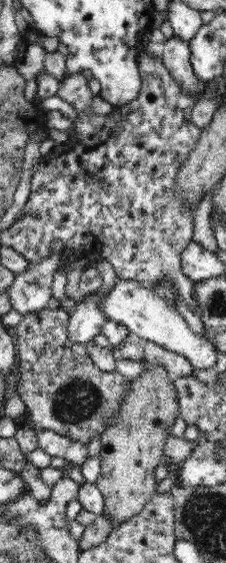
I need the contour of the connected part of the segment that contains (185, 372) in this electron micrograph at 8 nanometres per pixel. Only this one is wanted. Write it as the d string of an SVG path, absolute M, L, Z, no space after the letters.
M146 342L144 345L144 360L159 365L169 373L170 379L183 379L191 377L194 369L191 363L183 355L177 354L154 342Z

